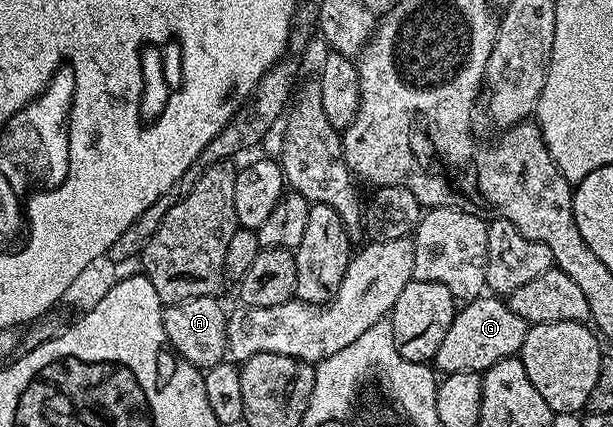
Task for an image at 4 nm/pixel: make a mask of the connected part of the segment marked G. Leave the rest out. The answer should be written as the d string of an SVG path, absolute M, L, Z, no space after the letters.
M495 295L476 297L466 302L456 312L449 331L445 331L445 339L441 339L441 347L437 347L433 365L440 374L477 373L484 374L493 363L506 357L514 357L525 343L529 323L521 319L507 305L506 300Z

